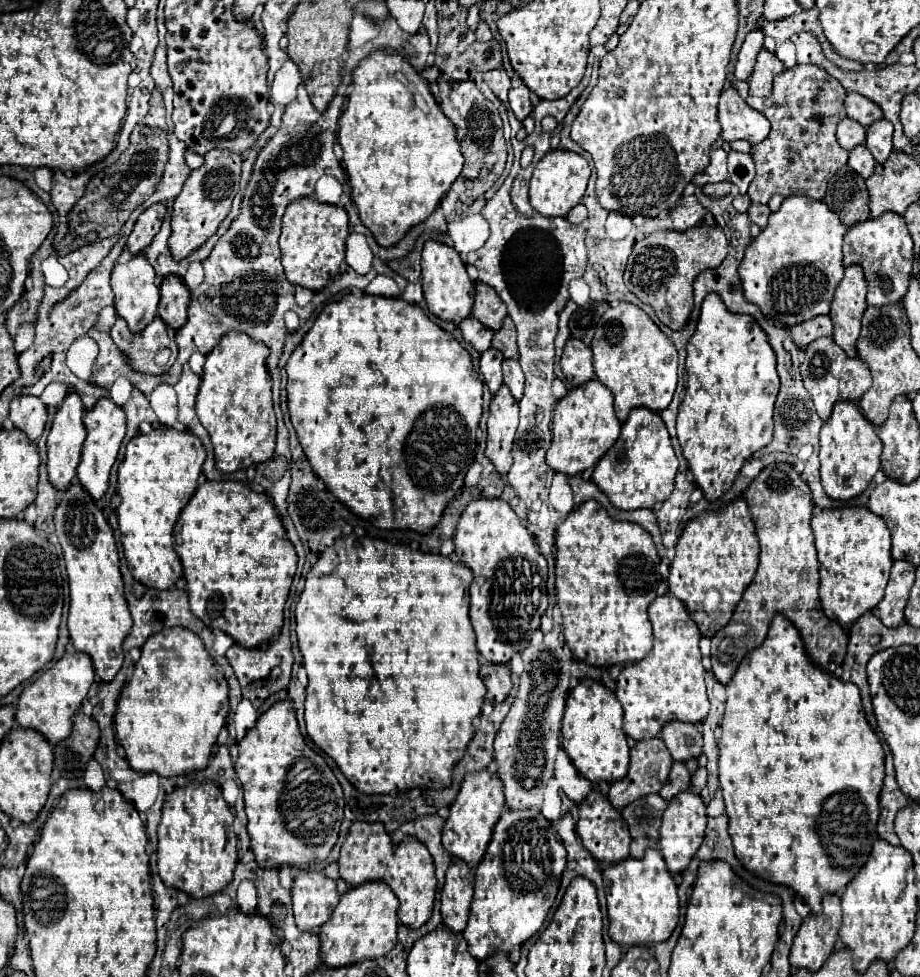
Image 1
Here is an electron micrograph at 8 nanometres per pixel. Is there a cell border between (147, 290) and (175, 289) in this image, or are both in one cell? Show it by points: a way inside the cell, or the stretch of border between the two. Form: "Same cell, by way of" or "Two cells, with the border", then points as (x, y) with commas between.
Two cells, with the border (158, 315), (158, 305), (160, 300), (159, 282)

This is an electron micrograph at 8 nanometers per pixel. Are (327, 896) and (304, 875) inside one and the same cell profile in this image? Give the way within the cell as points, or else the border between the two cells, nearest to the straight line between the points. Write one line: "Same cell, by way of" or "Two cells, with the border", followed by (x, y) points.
Same cell, by way of (318, 896)

